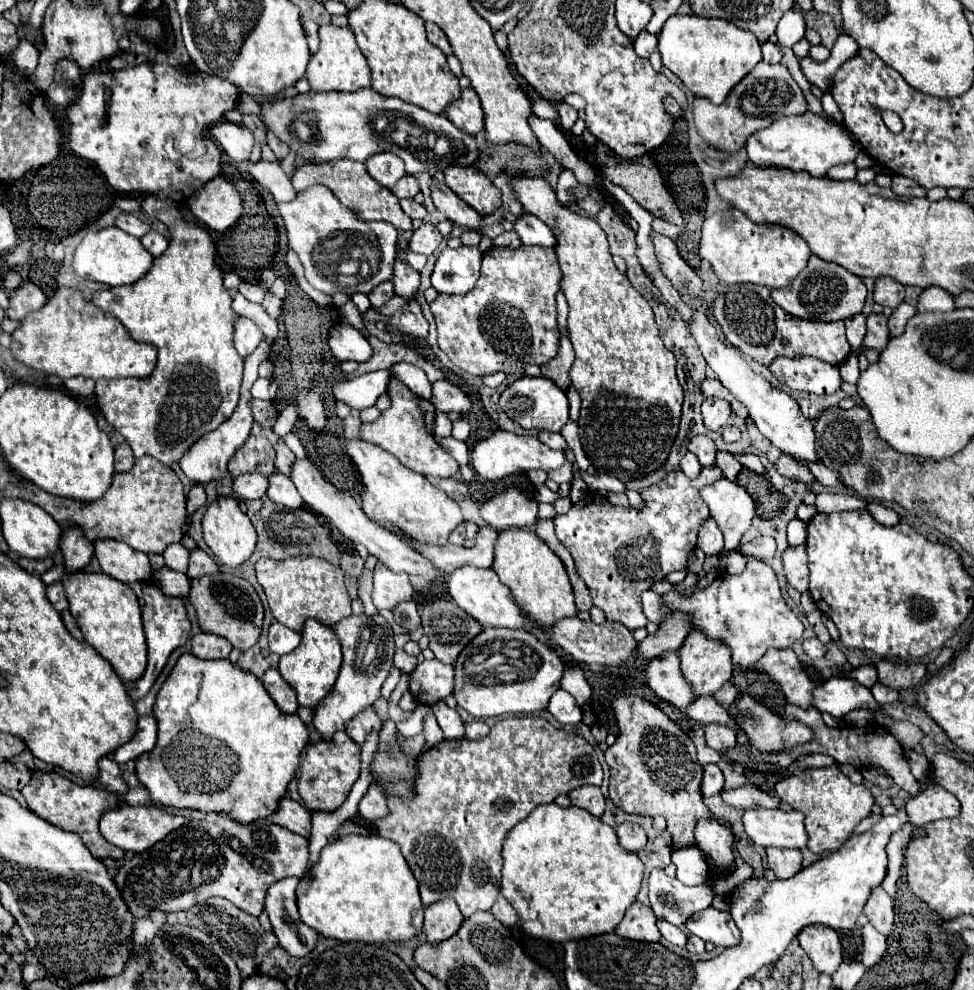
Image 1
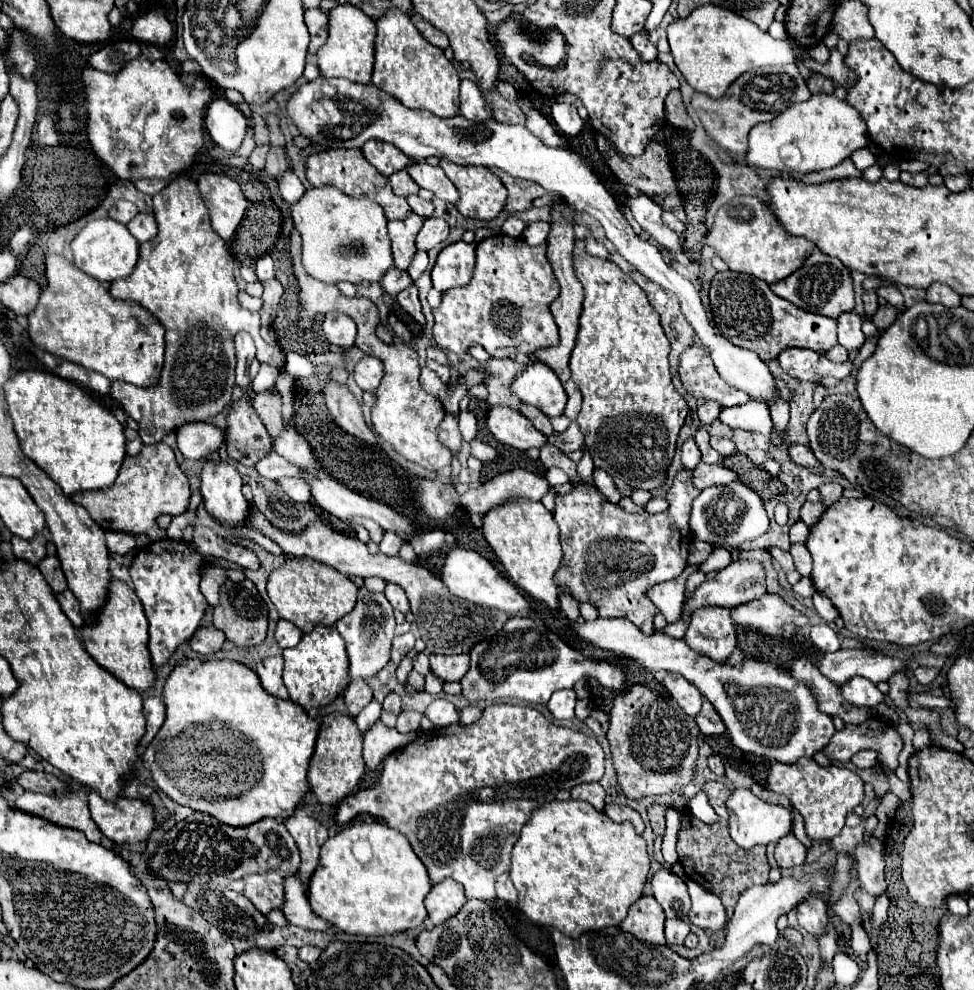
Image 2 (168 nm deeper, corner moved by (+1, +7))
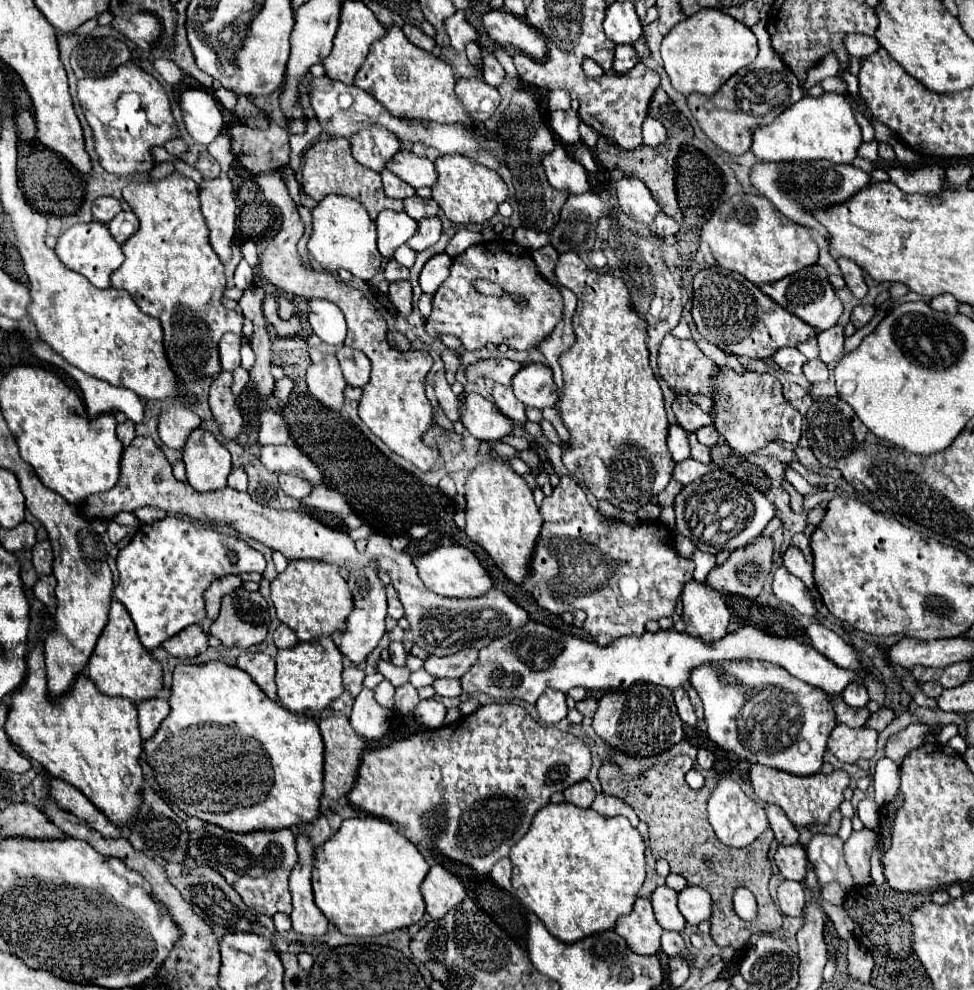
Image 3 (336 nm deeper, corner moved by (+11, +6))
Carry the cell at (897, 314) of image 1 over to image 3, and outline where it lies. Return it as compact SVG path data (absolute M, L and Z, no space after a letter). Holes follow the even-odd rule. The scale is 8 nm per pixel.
M858 305L858 307L852 311L850 321L854 323L856 329L862 329L866 323L872 321L874 315L876 315L876 307L874 307L874 305Z

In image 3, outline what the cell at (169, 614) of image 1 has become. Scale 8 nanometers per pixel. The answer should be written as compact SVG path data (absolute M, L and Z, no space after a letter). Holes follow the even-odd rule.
M168 515L164 521L144 523L132 541L120 549L116 561L120 583L114 589L114 597L128 609L140 643L148 651L154 651L188 625L204 621L202 593L216 577L240 571L262 573L266 567L264 557L248 543L174 515ZM230 551L236 553L236 563L230 563Z

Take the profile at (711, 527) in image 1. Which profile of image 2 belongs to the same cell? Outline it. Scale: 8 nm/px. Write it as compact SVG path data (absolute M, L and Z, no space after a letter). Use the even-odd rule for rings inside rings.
M734 480L734 484L704 488L692 504L690 530L698 540L704 540L712 546L738 546L766 534L768 528L770 516L766 514L762 498L740 480Z

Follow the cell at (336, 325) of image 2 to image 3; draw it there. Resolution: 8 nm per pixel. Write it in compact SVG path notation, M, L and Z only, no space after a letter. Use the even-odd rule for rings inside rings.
M310 301L308 321L314 333L328 345L344 345L346 321L342 311L330 301Z

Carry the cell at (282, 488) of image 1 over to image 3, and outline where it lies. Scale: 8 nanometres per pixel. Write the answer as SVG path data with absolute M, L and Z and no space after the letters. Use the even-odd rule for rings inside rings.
M280 475L278 483L280 483L280 489L282 489L288 497L294 497L294 499L298 499L298 501L302 501L304 497L308 497L310 491L312 491L312 485L308 485L308 481L296 479L296 477L288 477L288 475Z

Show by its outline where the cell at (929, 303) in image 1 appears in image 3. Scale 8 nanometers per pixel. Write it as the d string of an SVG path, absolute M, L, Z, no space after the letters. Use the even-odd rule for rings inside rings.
M938 295L938 297L930 299L930 307L934 311L942 311L942 313L954 315L958 311L958 301L952 295Z

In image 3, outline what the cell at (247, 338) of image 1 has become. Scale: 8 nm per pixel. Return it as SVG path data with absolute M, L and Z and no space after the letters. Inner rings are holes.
M226 333L220 339L220 361L224 371L232 373L236 367L240 367L240 345L242 345L242 339L234 333Z

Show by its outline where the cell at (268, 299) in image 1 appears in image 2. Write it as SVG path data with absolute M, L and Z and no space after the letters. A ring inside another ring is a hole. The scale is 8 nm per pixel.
M240 291L238 294L240 305L250 311L259 312L262 308L263 300L260 297L250 297L245 291Z

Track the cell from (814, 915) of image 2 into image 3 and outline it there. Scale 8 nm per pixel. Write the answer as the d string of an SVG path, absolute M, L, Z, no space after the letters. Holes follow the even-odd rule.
M784 881L778 887L778 903L784 915L802 917L806 907L806 893L798 881Z

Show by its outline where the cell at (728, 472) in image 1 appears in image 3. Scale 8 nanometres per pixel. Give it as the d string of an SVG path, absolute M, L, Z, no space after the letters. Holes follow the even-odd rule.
M714 427L698 429L698 431L696 431L696 435L698 435L698 441L700 441L702 445L706 445L706 447L714 447L714 445L718 443L718 433L716 433L716 429L714 429Z

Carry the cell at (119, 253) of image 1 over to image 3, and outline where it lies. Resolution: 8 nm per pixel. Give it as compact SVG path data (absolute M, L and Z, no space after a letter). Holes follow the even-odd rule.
M90 221L90 223L76 223L72 225L66 233L58 237L58 243L54 247L58 259L72 271L82 273L94 287L98 289L108 289L110 285L110 275L122 265L124 255L116 239L110 235L108 225L100 221Z

